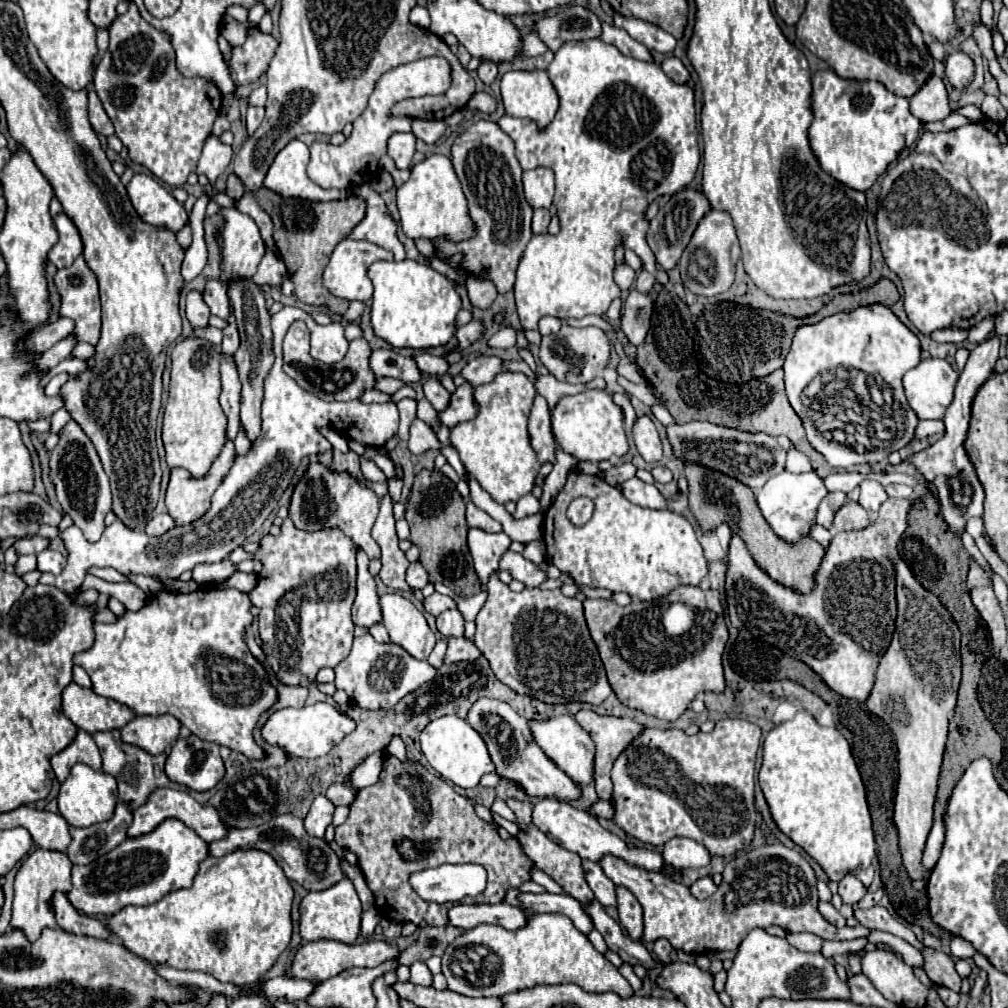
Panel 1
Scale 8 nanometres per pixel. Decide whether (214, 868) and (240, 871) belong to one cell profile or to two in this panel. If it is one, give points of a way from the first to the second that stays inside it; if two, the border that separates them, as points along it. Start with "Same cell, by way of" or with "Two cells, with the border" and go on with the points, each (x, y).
Same cell, by way of (226, 874)

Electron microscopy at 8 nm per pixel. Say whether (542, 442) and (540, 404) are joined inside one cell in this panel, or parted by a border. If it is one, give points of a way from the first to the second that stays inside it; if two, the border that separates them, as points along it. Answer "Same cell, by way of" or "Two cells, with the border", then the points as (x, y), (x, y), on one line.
Same cell, by way of (544, 425)

